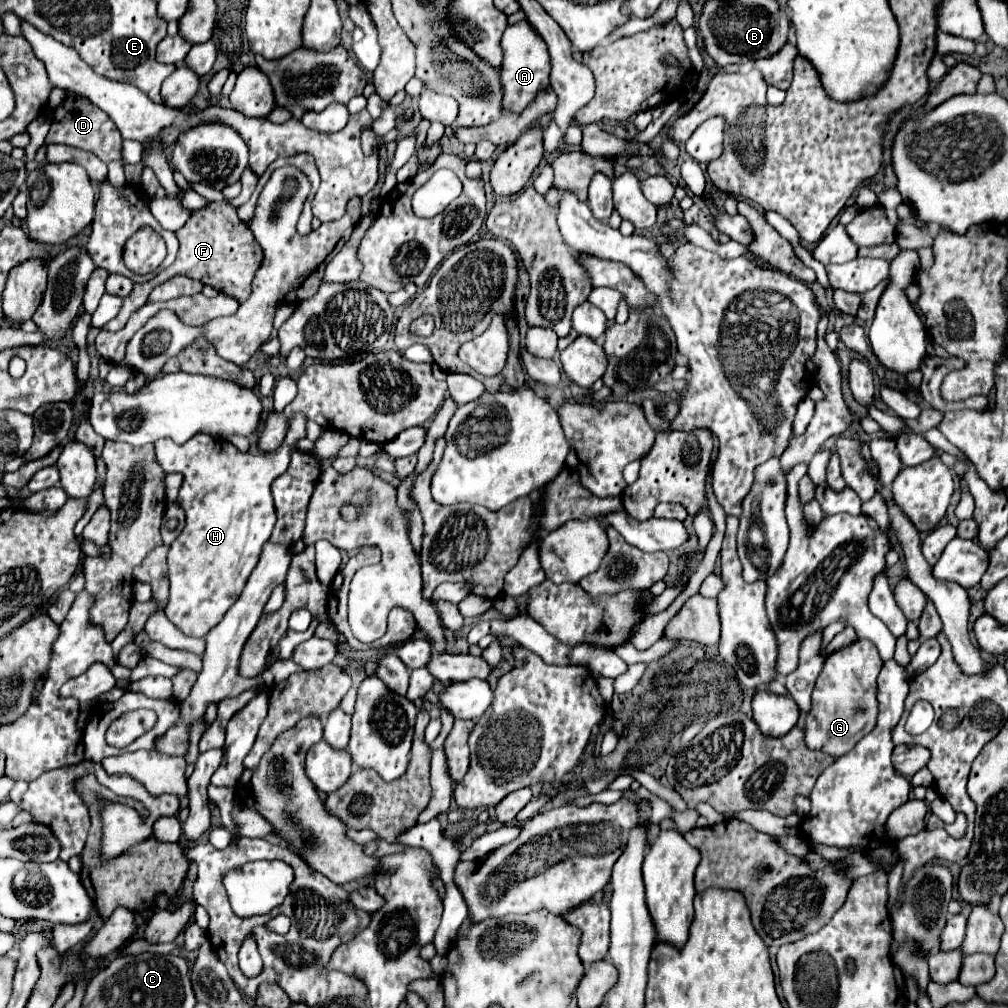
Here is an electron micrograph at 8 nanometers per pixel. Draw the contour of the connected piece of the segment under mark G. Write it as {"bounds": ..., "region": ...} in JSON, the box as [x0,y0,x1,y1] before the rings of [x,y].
{"bounds":[806,639,882,757],"region":[[[858,639],[826,657],[812,693],[812,711],[806,719],[806,745],[810,749],[822,749],[832,757],[840,757],[876,727],[876,677],[880,673],[880,665],[882,659],[876,645],[866,639]]]}

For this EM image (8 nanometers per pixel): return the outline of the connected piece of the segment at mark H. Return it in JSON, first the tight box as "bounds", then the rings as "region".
{"bounds":[154,417,306,637],"region":[[[294,417],[292,425],[288,427],[288,437],[278,447],[278,451],[272,457],[266,455],[252,455],[238,451],[232,443],[224,439],[216,439],[206,433],[198,433],[192,437],[192,441],[186,441],[184,445],[174,443],[172,439],[160,439],[154,443],[156,457],[166,473],[182,473],[184,483],[180,487],[178,501],[182,503],[186,511],[186,527],[182,533],[172,541],[168,551],[168,579],[170,579],[170,601],[166,607],[166,617],[186,635],[190,637],[204,637],[208,629],[218,625],[218,621],[224,617],[224,613],[236,603],[240,597],[240,591],[244,589],[252,569],[256,567],[260,559],[262,545],[270,539],[274,523],[276,523],[276,511],[274,501],[270,493],[270,483],[288,469],[290,463],[290,451],[296,449],[296,441],[304,437],[306,429],[304,417]]]}

